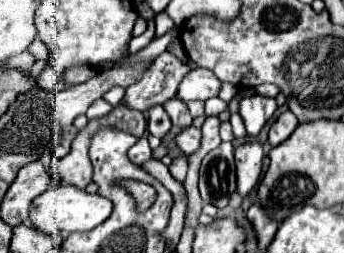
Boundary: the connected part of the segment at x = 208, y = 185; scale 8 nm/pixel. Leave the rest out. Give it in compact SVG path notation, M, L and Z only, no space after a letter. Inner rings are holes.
M222 142L216 150L208 152L200 166L200 196L204 202L216 208L226 208L230 196L236 192L236 168L234 168L234 148L232 142Z

